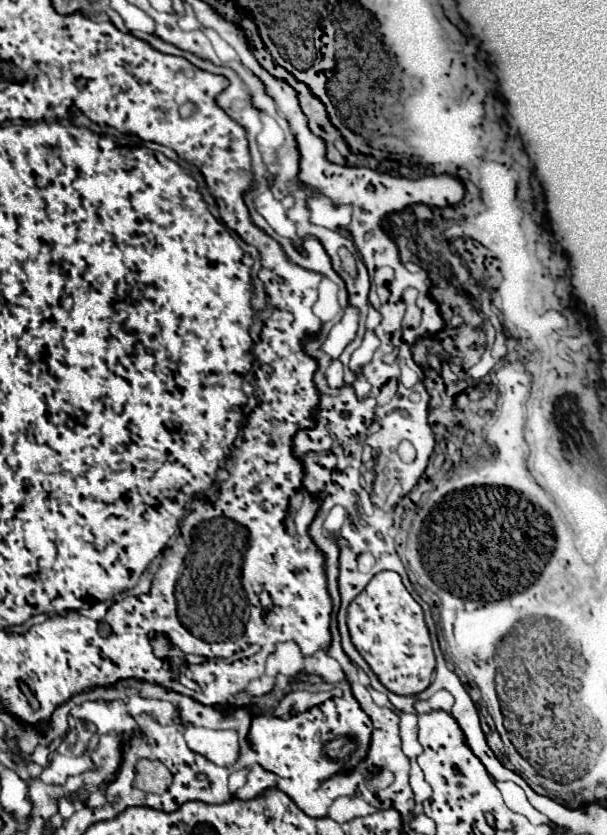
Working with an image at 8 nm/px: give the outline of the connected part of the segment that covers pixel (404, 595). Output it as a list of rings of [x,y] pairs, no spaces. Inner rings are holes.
[[[383,570],[371,578],[363,592],[351,602],[347,626],[355,648],[387,690],[393,694],[415,696],[431,684],[435,654],[423,620],[423,610],[407,592],[397,572]]]

